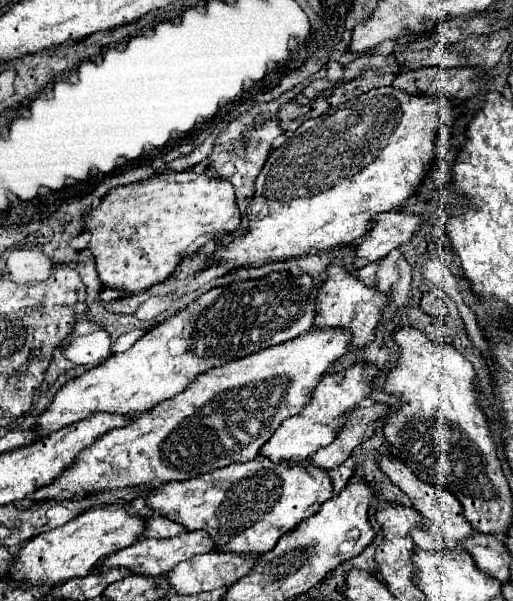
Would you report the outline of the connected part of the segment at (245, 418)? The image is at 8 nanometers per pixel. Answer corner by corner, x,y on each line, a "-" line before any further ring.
342,328
316,330
310,334
298,336
290,342
284,342
282,346
270,346
266,350
260,350
258,354
230,360
222,368
206,370
206,374
198,374
198,378
190,382
190,386
186,386
186,390
182,390
174,398
168,398
162,404
154,406
152,410
132,418
132,422
122,428
108,430
92,446
84,448
76,456
76,462
72,462
54,482
38,488
26,500
48,502
48,500
56,500
66,490
72,496
78,496
80,492
84,492
84,496
92,496
98,492
126,488
126,486
144,486
154,482
156,478
164,482
188,480
188,478
212,472
216,468
224,468
232,462
250,462
258,456
260,448
268,442
268,438
276,432
276,428
286,418
298,414
302,406
310,402
310,396
316,384
320,382
320,378
324,376
324,372
330,370
332,364
348,350
350,338
352,334

